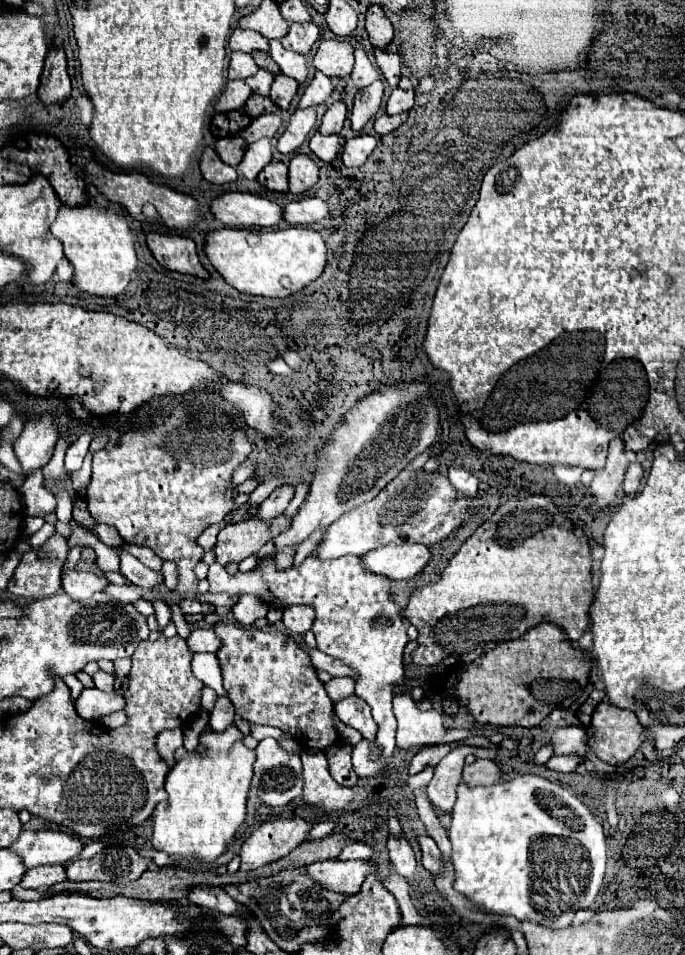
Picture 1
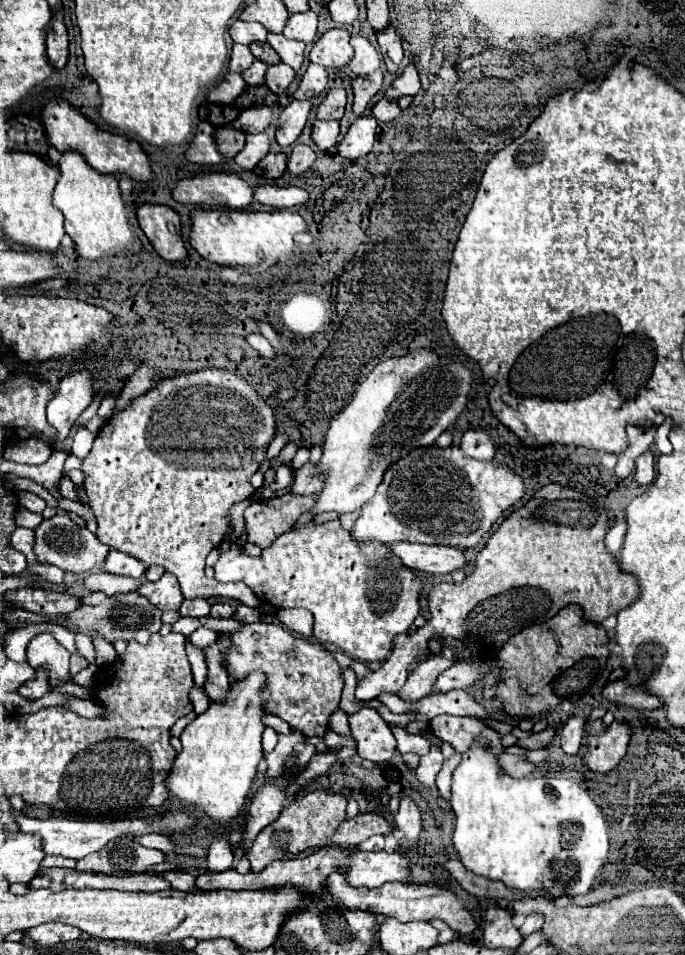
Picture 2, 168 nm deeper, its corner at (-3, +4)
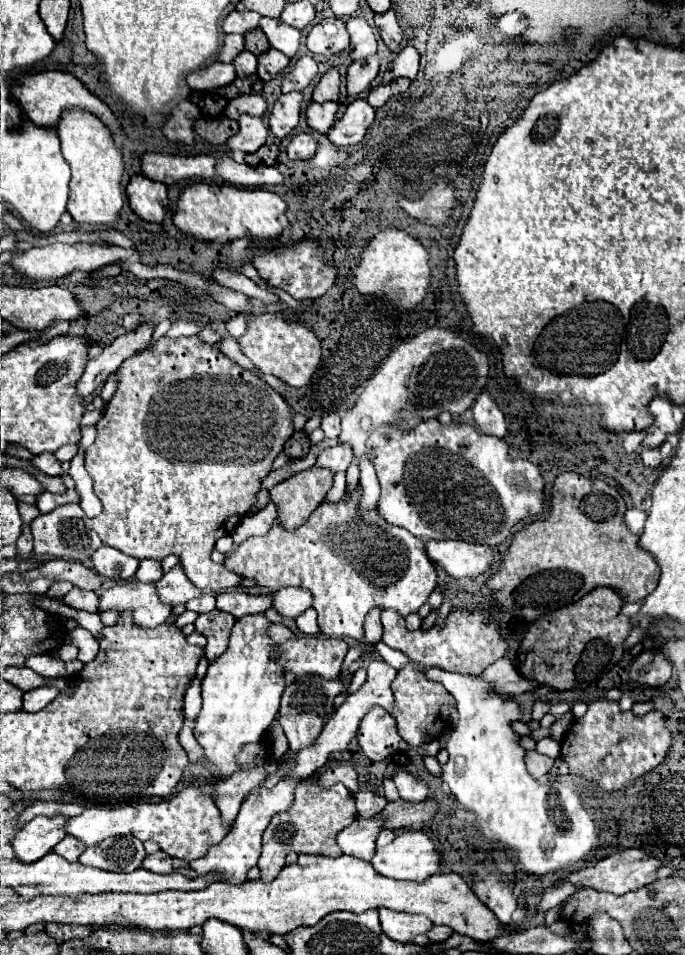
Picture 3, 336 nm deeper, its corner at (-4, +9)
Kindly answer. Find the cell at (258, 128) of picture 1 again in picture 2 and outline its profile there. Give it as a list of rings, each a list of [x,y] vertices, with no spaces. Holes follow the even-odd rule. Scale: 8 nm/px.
[[[251,106],[247,110],[243,110],[233,122],[231,126],[235,126],[237,130],[251,134],[251,132],[263,132],[271,122],[271,108],[269,106]]]

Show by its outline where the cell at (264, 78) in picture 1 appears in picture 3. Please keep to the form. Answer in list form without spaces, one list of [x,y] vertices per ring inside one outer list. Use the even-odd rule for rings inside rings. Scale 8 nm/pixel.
[[[242,51],[236,59],[234,59],[234,67],[238,77],[250,77],[256,73],[258,69],[258,57],[252,55],[250,51]]]

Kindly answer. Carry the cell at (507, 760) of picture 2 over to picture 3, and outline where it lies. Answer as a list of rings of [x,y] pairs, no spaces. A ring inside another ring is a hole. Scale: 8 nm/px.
[[[526,751],[526,767],[528,767],[528,773],[534,777],[534,779],[540,779],[542,775],[550,773],[552,765],[554,765],[554,759],[552,757],[546,757],[546,755],[540,755],[538,751]]]

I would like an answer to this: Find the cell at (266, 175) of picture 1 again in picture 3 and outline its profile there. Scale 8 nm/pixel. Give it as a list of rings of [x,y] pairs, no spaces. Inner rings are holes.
[[[264,145],[254,155],[246,155],[246,163],[252,165],[252,167],[258,167],[258,165],[274,165],[278,153],[280,153],[280,149],[276,145]]]

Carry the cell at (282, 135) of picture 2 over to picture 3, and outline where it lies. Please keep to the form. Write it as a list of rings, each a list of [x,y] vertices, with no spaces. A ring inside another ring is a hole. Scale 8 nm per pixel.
[[[292,91],[288,95],[282,95],[270,115],[270,129],[276,137],[288,137],[298,121],[300,121],[300,105],[302,105],[302,93]]]

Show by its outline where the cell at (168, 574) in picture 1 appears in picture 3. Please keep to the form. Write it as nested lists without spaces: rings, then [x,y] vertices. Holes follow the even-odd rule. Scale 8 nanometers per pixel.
[[[180,565],[172,567],[160,581],[156,581],[156,593],[160,601],[166,601],[166,605],[188,603],[190,599],[202,595],[202,591],[188,581]]]

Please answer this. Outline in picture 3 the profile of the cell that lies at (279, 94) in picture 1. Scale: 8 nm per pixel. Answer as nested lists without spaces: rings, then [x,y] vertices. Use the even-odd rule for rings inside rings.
[[[268,49],[268,53],[262,53],[258,57],[258,77],[262,81],[272,81],[276,75],[280,75],[288,67],[290,59],[284,57],[278,49]]]

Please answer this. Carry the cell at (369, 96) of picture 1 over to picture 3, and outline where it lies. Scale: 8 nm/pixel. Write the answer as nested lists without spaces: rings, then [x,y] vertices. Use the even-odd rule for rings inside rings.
[[[372,55],[366,61],[354,61],[348,67],[348,95],[358,97],[362,91],[368,91],[372,81],[378,75],[378,57]]]

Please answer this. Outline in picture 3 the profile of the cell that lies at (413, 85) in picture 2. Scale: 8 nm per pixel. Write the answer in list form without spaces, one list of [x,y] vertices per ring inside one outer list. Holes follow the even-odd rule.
[[[404,47],[396,57],[394,61],[390,63],[386,75],[384,75],[384,83],[392,83],[394,79],[398,77],[406,77],[410,81],[416,79],[416,73],[418,73],[418,61],[420,61],[420,55],[414,47]]]

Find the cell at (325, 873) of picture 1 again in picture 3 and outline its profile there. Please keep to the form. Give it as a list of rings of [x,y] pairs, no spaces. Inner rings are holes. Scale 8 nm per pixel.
[[[422,831],[400,833],[388,847],[378,847],[372,857],[372,867],[376,873],[402,879],[402,881],[424,881],[426,877],[438,873],[438,853],[434,843]]]

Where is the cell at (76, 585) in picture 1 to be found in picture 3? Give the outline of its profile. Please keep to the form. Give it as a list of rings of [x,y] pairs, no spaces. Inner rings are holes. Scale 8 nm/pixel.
[[[144,559],[144,561],[140,563],[138,573],[134,575],[134,579],[140,581],[140,583],[156,583],[162,575],[164,575],[164,573],[162,573],[160,561],[148,561],[148,559]]]

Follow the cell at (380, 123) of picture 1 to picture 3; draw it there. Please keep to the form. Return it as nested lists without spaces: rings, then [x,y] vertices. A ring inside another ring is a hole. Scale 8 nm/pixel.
[[[380,85],[380,87],[376,87],[376,89],[370,91],[370,95],[368,95],[368,103],[370,103],[374,109],[378,109],[378,107],[382,107],[392,95],[394,95],[392,85]]]

